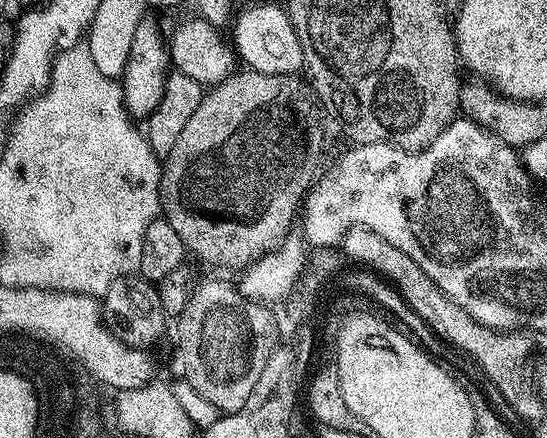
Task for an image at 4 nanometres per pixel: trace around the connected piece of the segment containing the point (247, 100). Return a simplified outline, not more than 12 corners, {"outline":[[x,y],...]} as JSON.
{"outline":[[293,74],[203,93],[161,163],[195,259],[277,246],[319,173]]}

